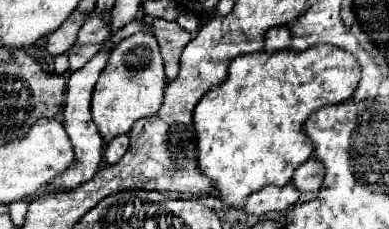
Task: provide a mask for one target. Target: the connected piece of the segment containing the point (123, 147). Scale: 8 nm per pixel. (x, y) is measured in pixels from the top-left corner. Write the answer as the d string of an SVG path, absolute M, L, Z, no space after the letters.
M121 135L119 139L113 139L107 147L105 147L105 159L109 165L115 165L123 155L125 151L129 149L129 137L127 135Z

